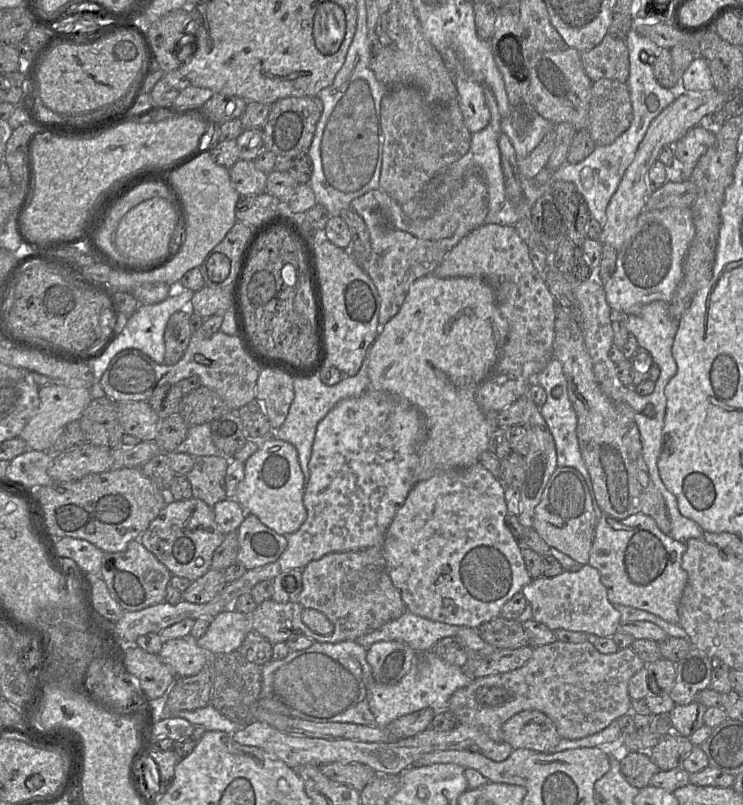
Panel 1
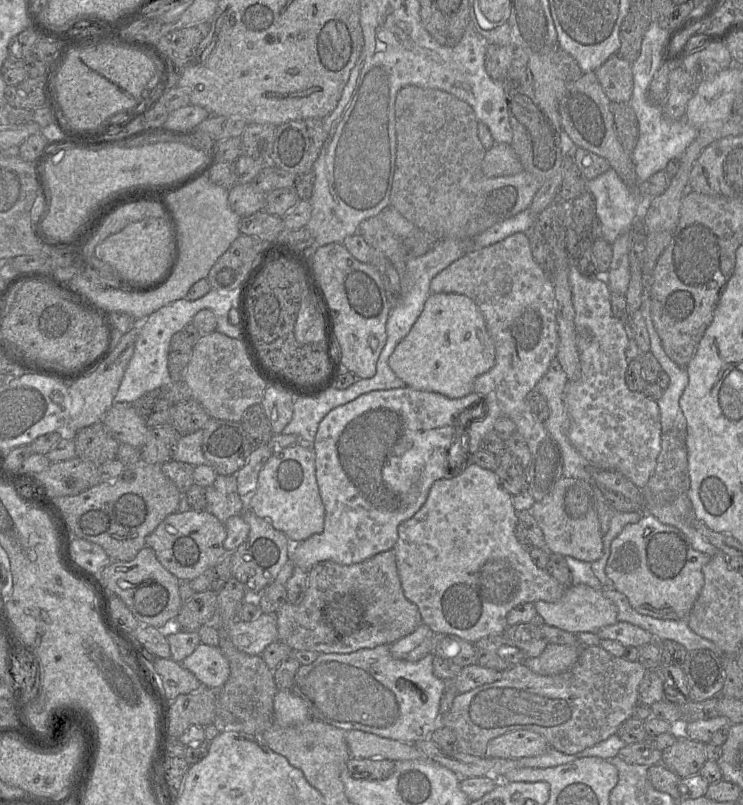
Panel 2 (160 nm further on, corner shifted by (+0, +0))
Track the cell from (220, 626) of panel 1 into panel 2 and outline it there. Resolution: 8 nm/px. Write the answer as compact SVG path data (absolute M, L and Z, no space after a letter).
M264 613L254 621L235 621L228 630L234 646L248 655L261 655L264 649L278 640L275 613Z

